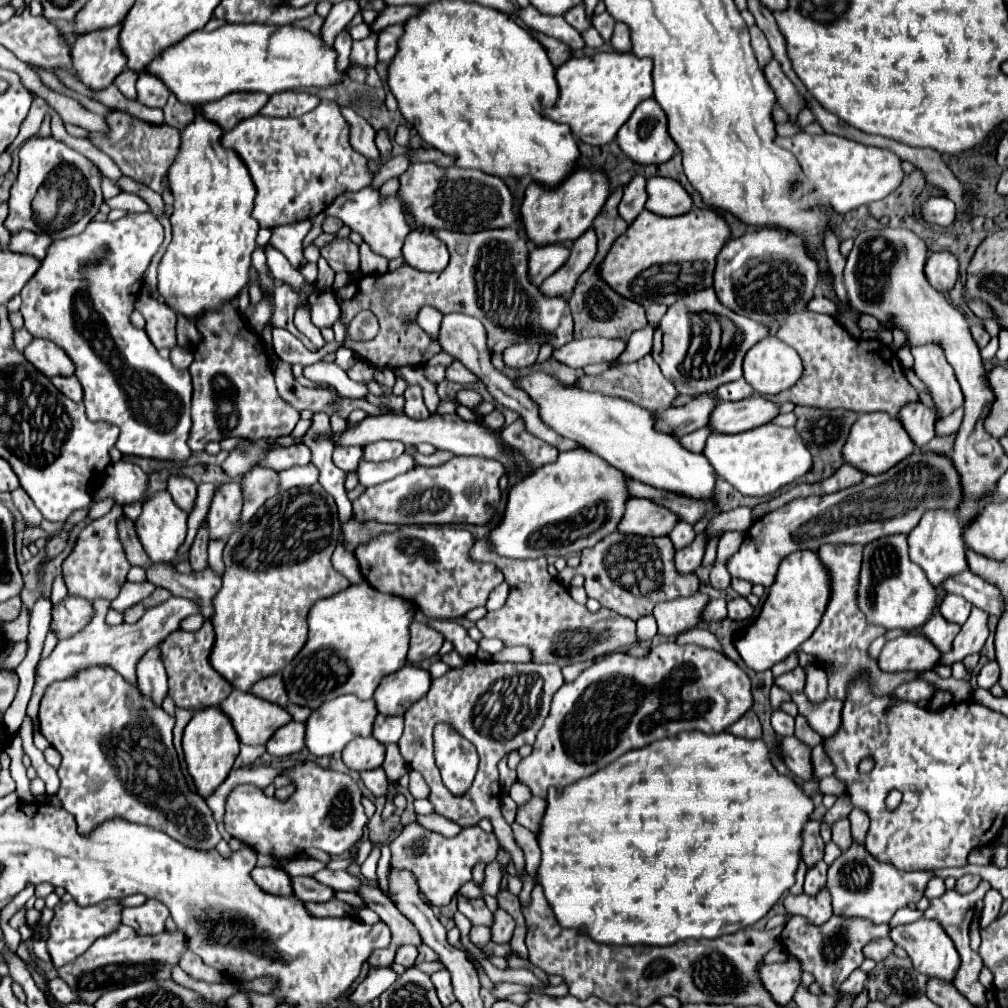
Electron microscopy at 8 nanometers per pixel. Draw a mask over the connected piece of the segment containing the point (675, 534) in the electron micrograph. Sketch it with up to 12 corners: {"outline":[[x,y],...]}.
{"outline":[[683,520],[675,524],[669,534],[675,548],[683,548],[693,540],[691,524]]}

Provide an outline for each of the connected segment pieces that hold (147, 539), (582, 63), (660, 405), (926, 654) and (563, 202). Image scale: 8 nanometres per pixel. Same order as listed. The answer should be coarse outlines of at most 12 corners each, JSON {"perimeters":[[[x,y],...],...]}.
{"perimeters":[[[167,490],[151,494],[135,520],[153,562],[171,562],[187,514]],[[573,56],[545,110],[609,144],[653,96],[651,58]],[[651,354],[585,374],[577,388],[625,398],[649,412],[677,398]],[[927,636],[889,640],[885,672],[931,670],[941,652]],[[599,170],[561,188],[525,188],[521,220],[535,246],[577,240],[609,196]]]}

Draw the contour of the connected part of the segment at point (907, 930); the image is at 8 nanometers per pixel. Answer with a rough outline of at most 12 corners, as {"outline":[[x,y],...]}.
{"outline":[[935,920],[897,926],[891,938],[917,972],[953,982],[953,942]]}

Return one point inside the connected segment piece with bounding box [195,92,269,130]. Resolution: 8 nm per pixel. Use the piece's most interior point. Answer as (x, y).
(229, 111)

